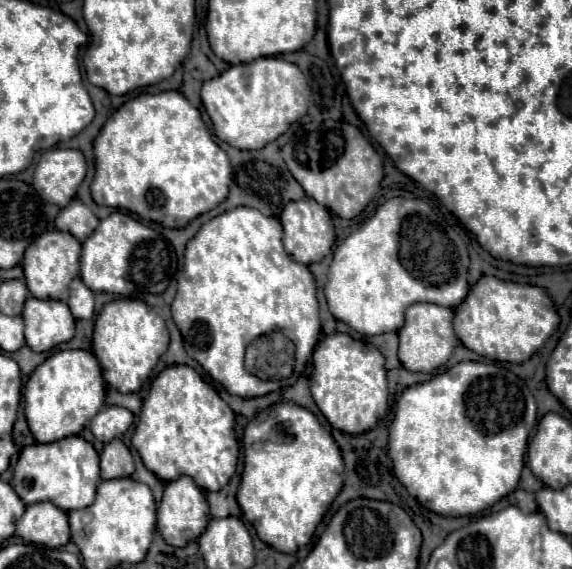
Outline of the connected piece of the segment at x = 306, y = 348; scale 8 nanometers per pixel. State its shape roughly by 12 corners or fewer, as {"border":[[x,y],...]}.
{"border":[[235,207],[187,243],[171,303],[185,351],[231,395],[283,331],[295,377],[321,339],[315,279],[275,217]]}

